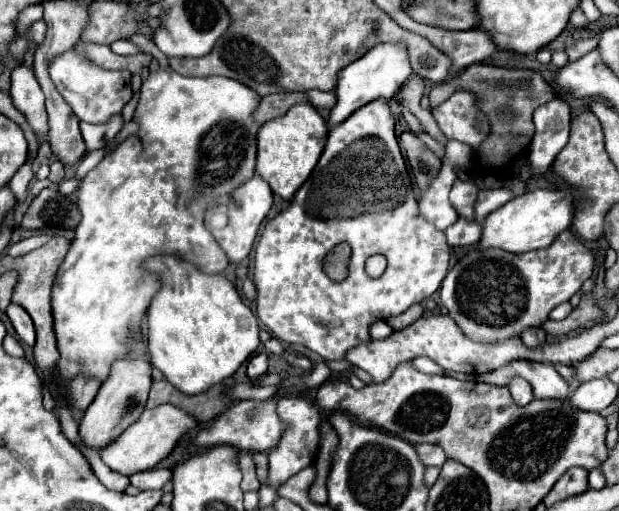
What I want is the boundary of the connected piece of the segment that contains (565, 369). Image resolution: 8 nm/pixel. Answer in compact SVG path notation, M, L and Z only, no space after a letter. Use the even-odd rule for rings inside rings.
M553 364L553 368L567 380L567 384L571 386L571 390L575 390L581 384L579 380L575 380L575 374L571 374L571 372L575 372L571 364Z

